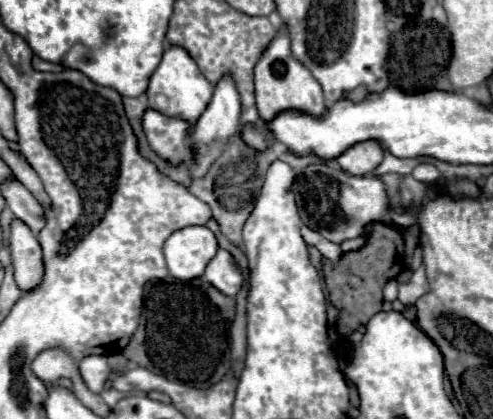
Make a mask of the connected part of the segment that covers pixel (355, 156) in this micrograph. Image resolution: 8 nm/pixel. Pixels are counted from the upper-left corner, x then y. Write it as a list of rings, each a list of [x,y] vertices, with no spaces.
[[[365,141],[357,143],[351,149],[347,149],[343,155],[337,157],[343,171],[349,175],[365,177],[371,175],[373,169],[383,161],[383,149],[377,141]]]

